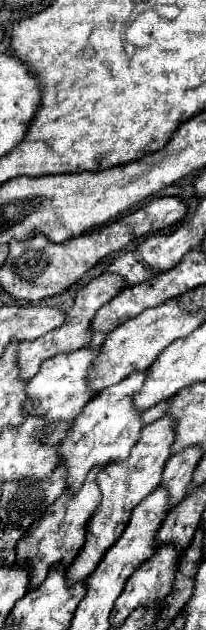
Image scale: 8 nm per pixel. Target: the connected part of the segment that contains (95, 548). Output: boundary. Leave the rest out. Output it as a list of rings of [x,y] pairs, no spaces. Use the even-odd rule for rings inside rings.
[[[164,416],[164,418],[156,420],[154,424],[148,424],[140,430],[140,438],[134,444],[134,448],[126,460],[112,462],[98,474],[96,484],[102,492],[102,500],[88,520],[86,544],[82,546],[80,554],[74,558],[74,562],[68,568],[68,586],[72,586],[72,582],[86,580],[94,572],[94,568],[102,560],[102,554],[122,536],[132,510],[138,506],[140,500],[144,500],[160,484],[164,464],[170,458],[172,442],[174,442],[172,418]]]

